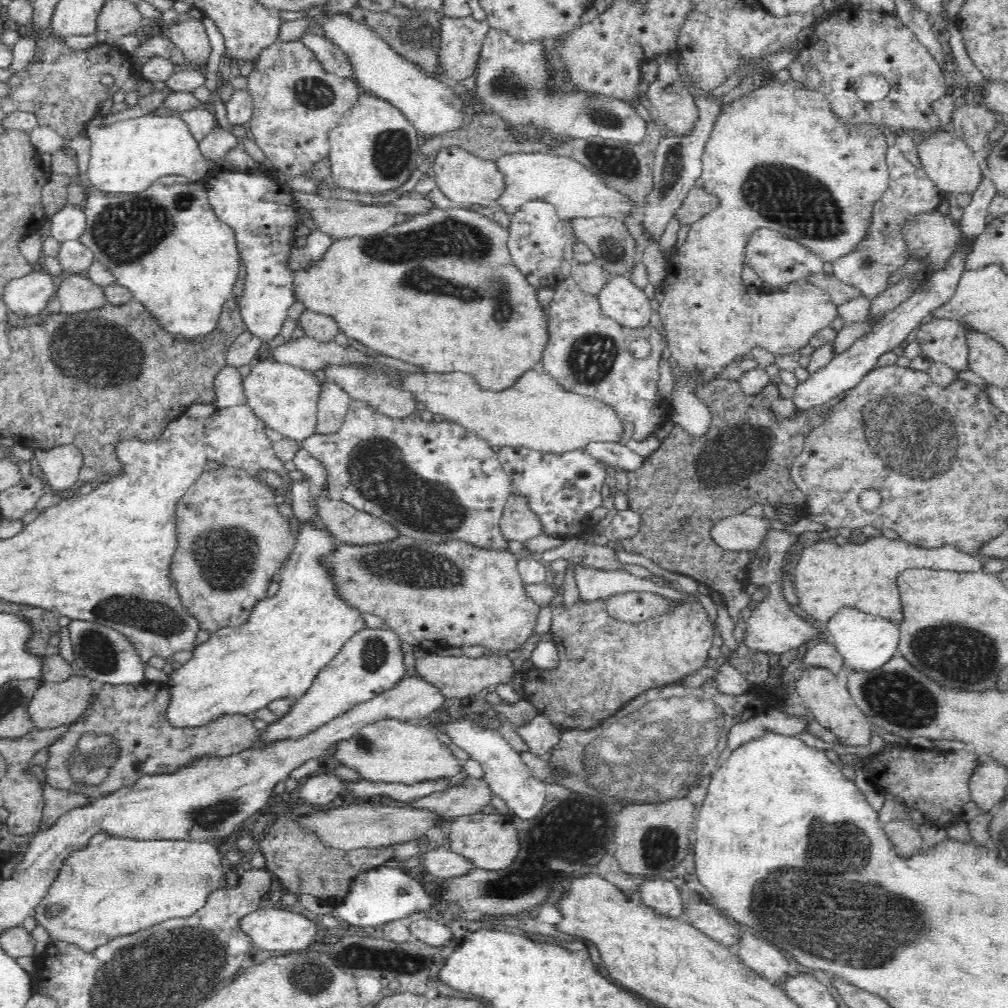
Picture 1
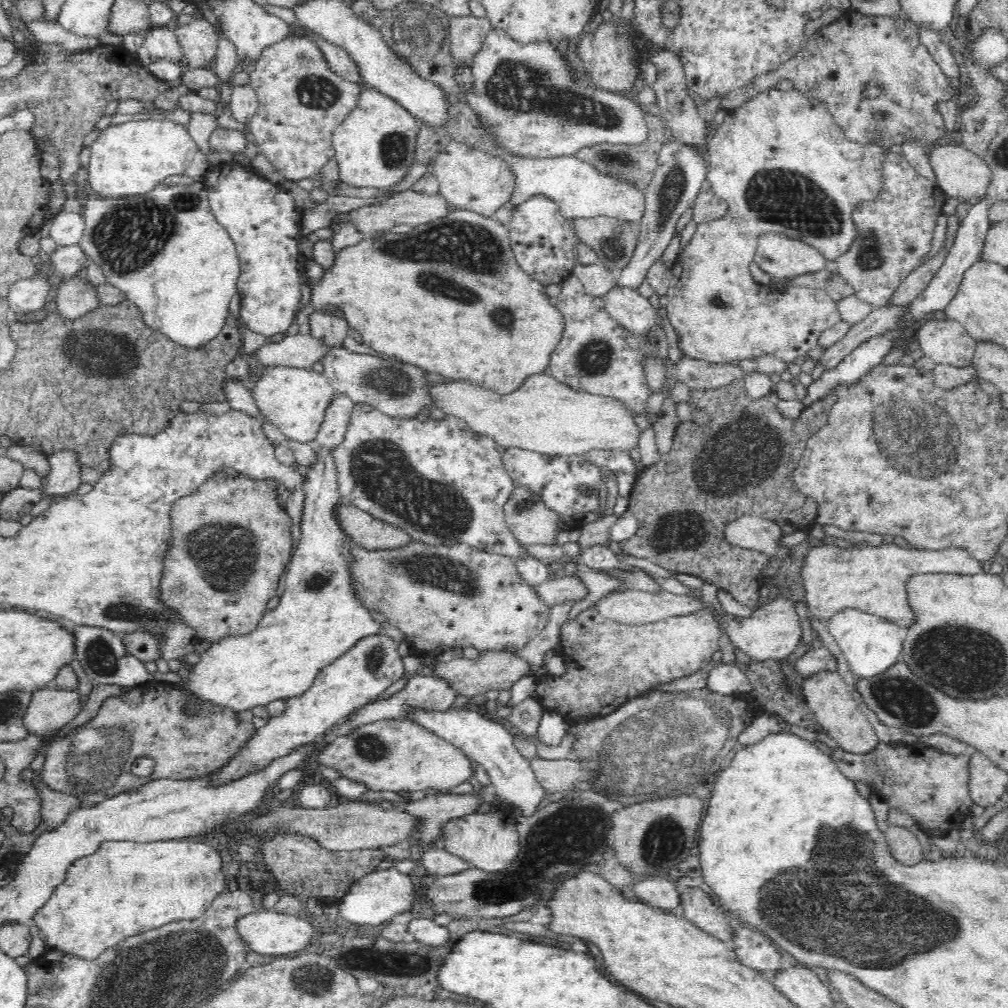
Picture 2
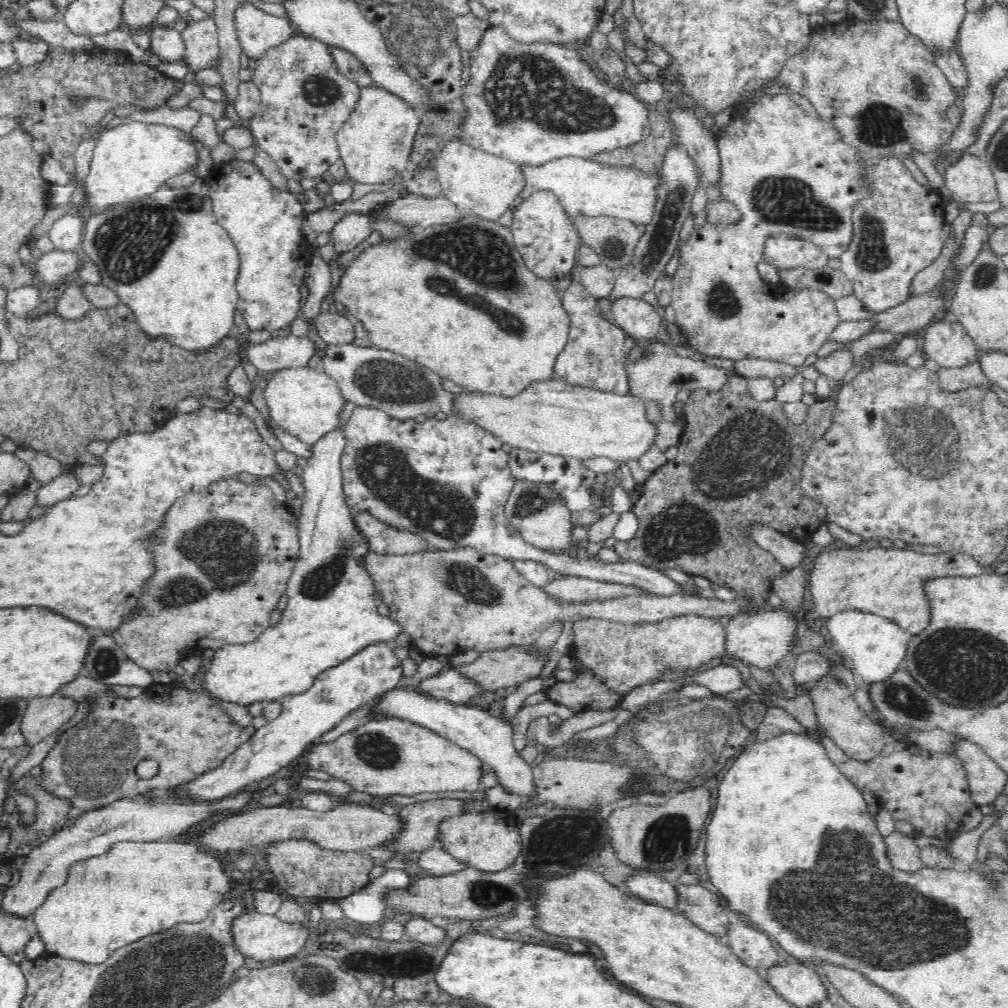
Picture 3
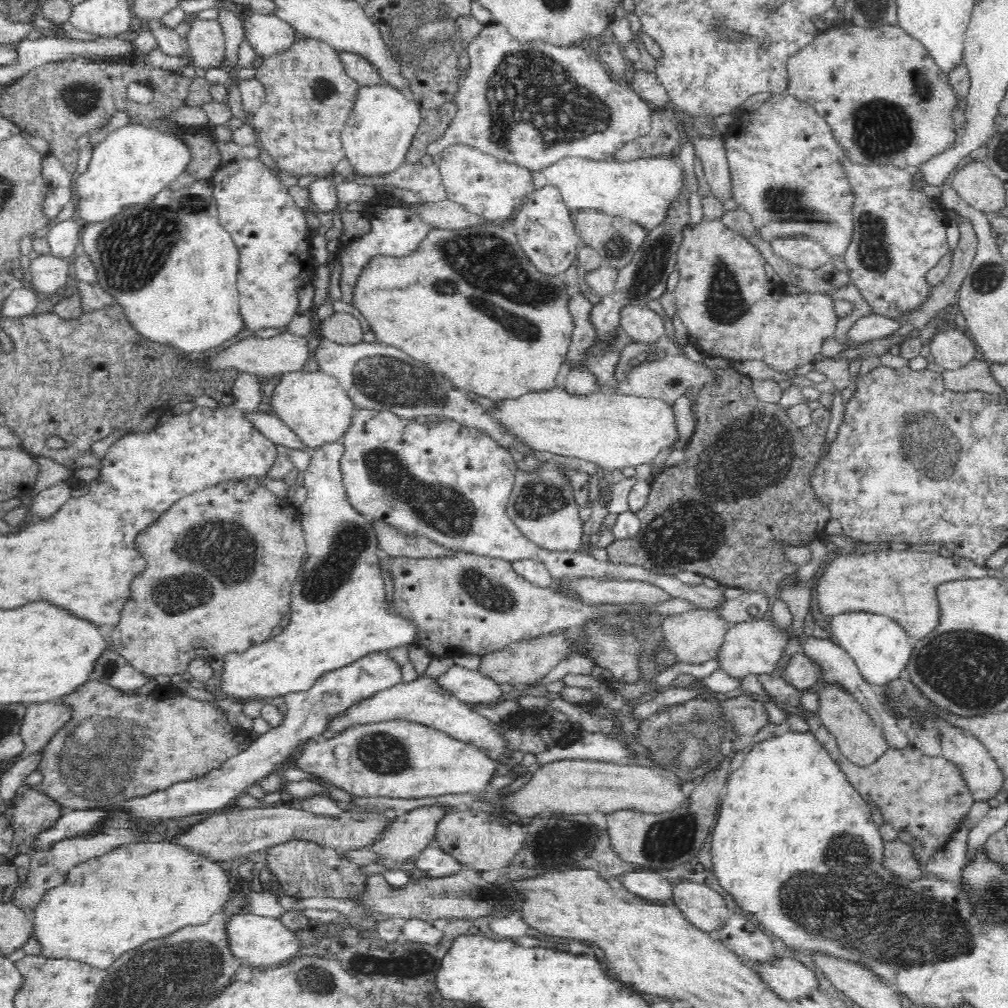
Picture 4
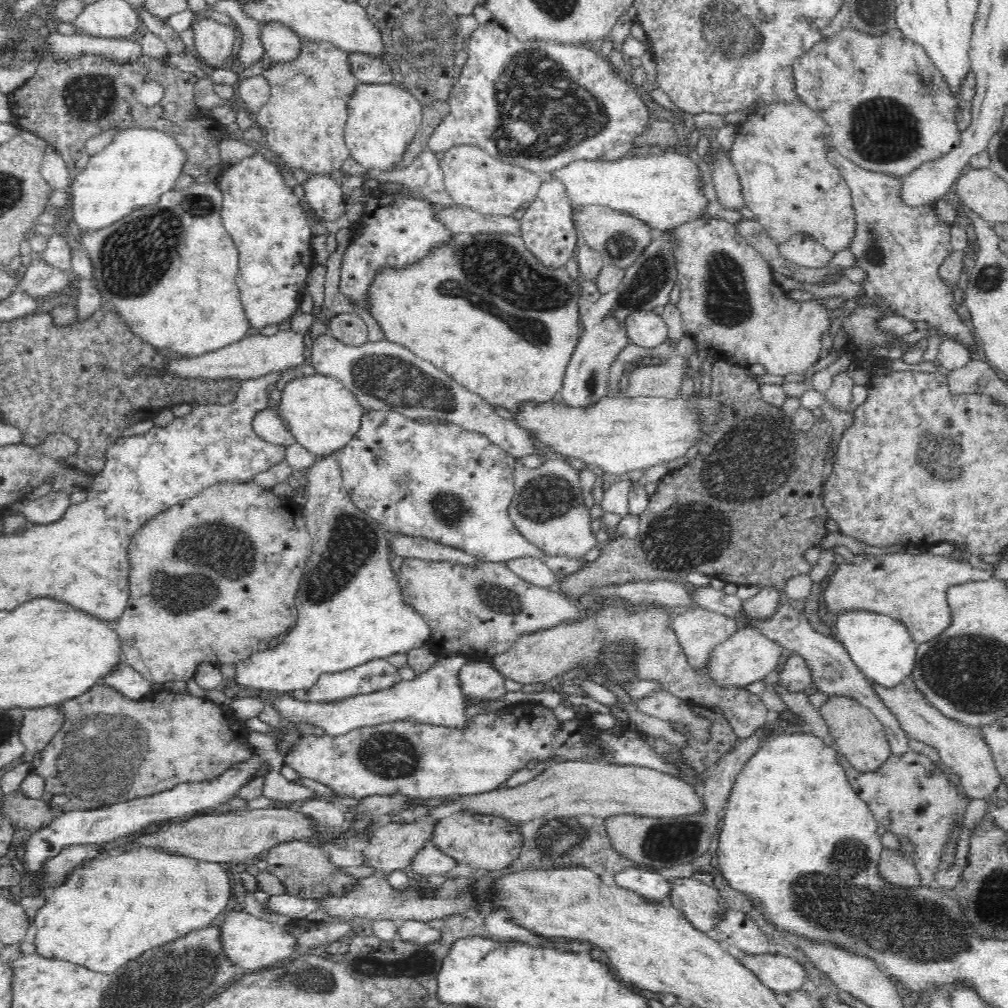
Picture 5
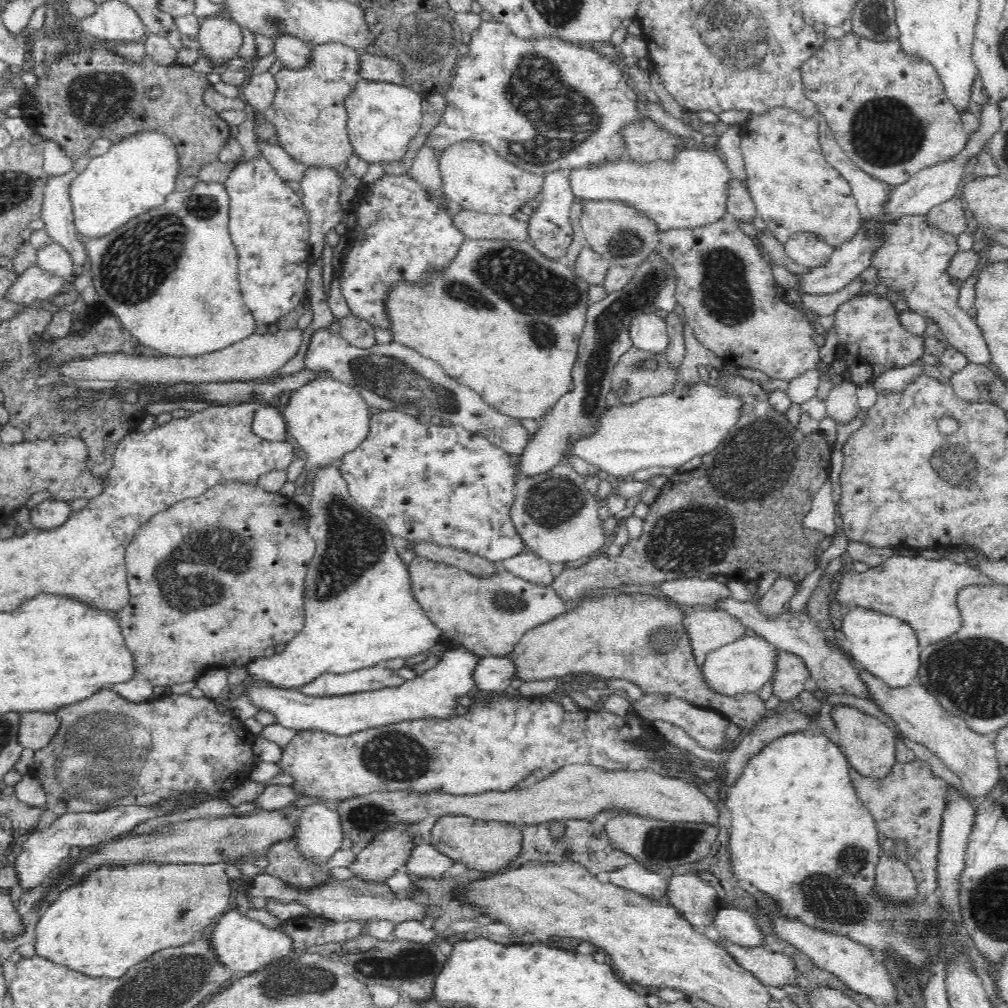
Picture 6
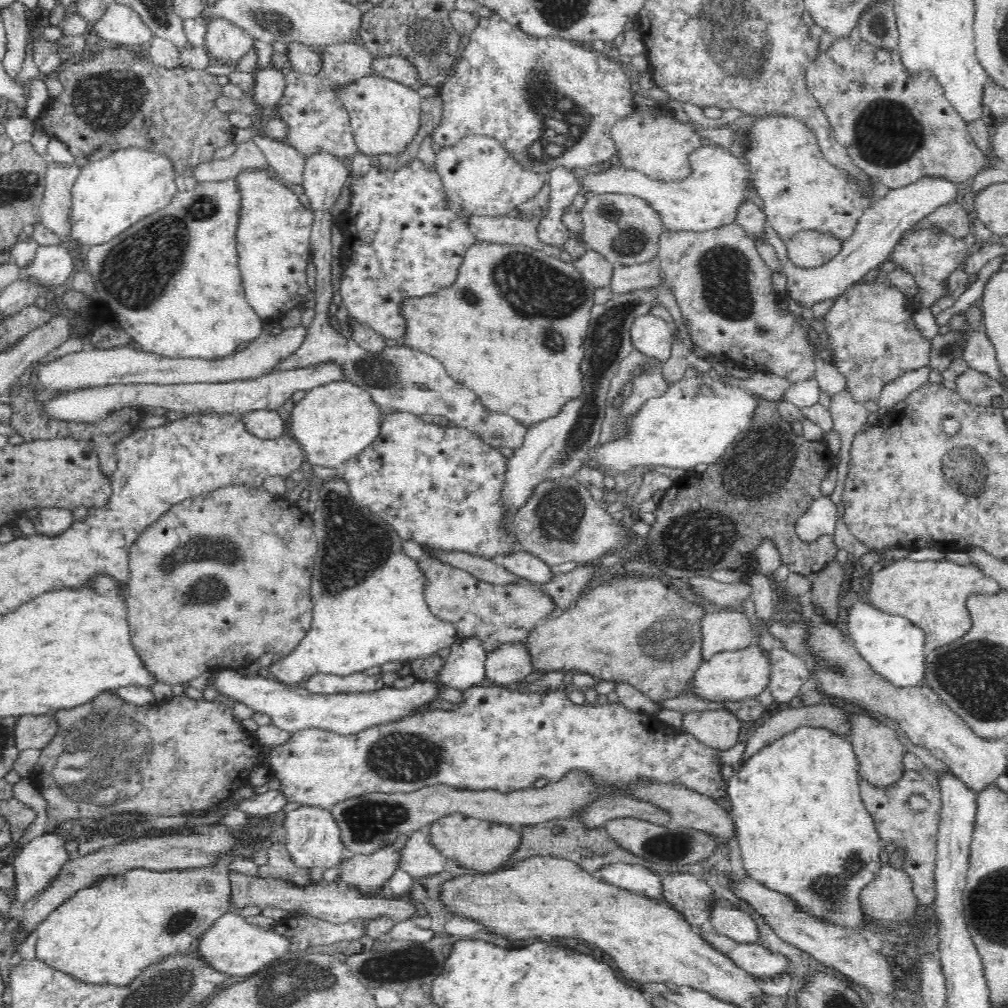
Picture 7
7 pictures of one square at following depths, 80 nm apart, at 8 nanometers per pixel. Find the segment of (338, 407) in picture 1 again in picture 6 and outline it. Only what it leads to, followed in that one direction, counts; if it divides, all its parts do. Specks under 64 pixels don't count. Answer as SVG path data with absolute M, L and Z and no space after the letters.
M328 464L312 469L312 494L309 499L309 506L305 510L307 513L307 531L310 537L315 541L315 554L312 560L308 563L304 571L303 579L303 627L297 632L294 638L286 641L283 647L278 648L273 656L258 655L254 660L246 665L246 674L248 674L245 683L263 684L266 687L273 687L283 690L300 690L308 684L314 683L318 676L324 673L342 674L352 672L359 668L369 667L370 665L385 662L393 658L403 658L410 661L411 658L418 657L424 652L430 650L441 650L440 637L441 632L426 618L426 614L418 603L413 599L409 589L409 576L406 568L406 563L399 557L393 543L393 536L383 526L381 520L360 508L356 501L350 496L348 487L344 478L341 476L338 464Z

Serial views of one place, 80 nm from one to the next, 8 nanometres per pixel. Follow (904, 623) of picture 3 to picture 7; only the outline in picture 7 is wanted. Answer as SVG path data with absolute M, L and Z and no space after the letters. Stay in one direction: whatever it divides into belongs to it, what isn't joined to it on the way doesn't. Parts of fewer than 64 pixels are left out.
M946 557L936 561L896 559L886 568L861 576L861 583L854 585L854 590L859 587L865 589L860 600L886 614L901 616L920 628L926 650L943 647L970 628L971 622L963 606L968 593L996 594L1002 590L1002 586L998 586L975 565L956 564Z

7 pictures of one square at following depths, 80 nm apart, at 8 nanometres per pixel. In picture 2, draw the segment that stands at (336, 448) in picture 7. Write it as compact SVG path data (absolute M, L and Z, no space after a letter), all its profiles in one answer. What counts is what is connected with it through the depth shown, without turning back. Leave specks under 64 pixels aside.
M278 365L264 366L259 374L260 378L254 381L250 395L261 417L276 425L288 440L309 444L314 442L322 424L324 410L331 396L334 396L334 388L328 379L313 369Z

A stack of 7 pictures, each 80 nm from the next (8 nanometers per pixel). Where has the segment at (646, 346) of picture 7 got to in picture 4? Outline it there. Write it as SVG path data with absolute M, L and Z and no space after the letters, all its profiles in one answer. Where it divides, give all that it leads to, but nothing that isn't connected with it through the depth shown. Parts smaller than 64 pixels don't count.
M647 304L622 305L619 324L628 336L638 343L654 343L666 334L664 320Z

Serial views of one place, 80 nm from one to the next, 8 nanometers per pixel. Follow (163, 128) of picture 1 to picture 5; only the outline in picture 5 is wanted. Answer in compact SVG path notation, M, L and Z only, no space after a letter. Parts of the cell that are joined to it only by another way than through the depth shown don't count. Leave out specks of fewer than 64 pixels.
M142 126L120 130L104 150L94 155L85 155L83 164L79 167L76 175L72 177L68 194L73 226L77 232L101 229L106 224L116 222L126 212L132 212L138 206L153 205L162 192L174 190L174 182L183 173L186 160L188 157L186 157L186 151L182 145L165 132Z

